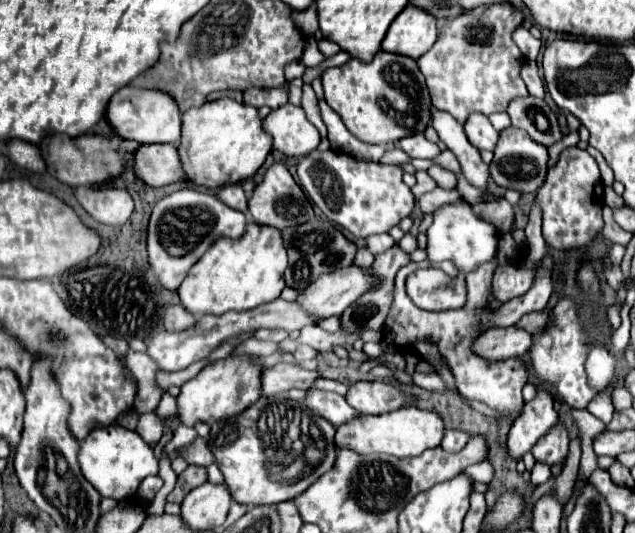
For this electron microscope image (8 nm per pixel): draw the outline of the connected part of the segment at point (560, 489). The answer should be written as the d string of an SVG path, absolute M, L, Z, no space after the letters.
M576 438L570 442L570 454L562 466L562 472L558 476L550 476L544 484L536 486L536 490L532 494L532 504L536 504L544 494L556 496L556 500L562 506L568 504L576 476L578 476L578 462L580 462L580 440Z

